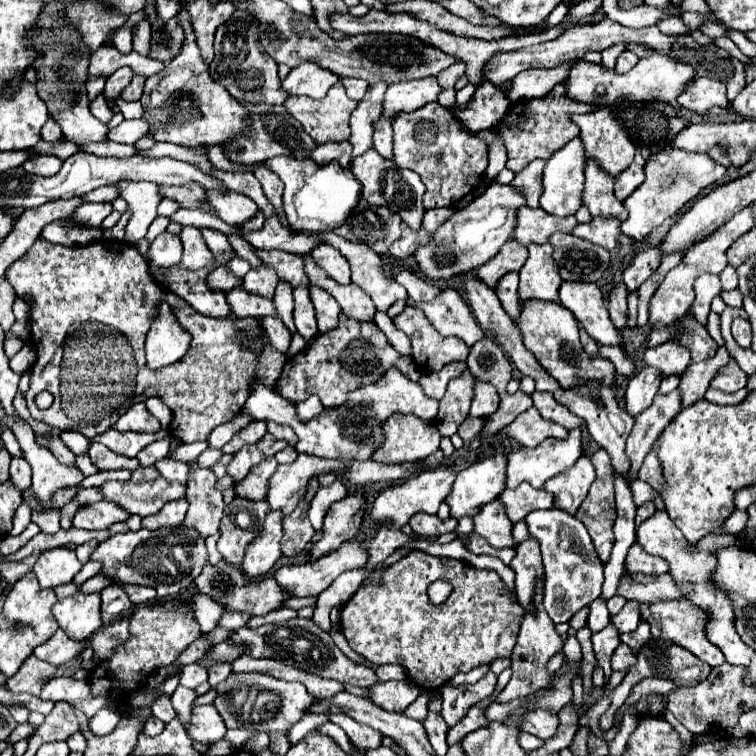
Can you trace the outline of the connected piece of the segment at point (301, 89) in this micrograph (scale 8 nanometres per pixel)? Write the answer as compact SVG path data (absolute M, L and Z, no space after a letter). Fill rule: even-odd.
M301 64L289 72L289 76L281 82L283 90L291 96L311 96L315 100L323 100L327 90L339 82L339 76L319 68L317 64Z

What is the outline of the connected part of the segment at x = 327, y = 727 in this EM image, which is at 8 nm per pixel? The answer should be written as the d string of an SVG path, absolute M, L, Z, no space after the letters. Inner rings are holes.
M325 722L325 724L321 724L317 730L323 732L323 734L327 734L329 738L333 738L345 752L347 752L347 748L351 746L351 740L347 738L347 734L345 734L337 724L333 724L333 722Z

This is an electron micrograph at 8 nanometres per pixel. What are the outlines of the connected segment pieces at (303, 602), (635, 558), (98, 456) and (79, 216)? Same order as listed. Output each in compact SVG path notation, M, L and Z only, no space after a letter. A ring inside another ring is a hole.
M291 598L291 600L285 601L281 607L298 611L303 606L315 606L315 602L317 602L317 598Z
M633 544L633 546L629 548L625 566L627 566L627 570L633 572L633 574L639 574L639 572L641 572L641 574L647 574L647 576L651 576L651 574L657 576L657 574L669 572L669 562L663 560L661 556L653 556L653 554L645 552L641 544Z
M93 444L91 446L91 462L99 468L99 470L137 470L139 468L139 460L137 458L127 458L127 456L119 456L115 452L111 452L107 446L103 444Z
M83 204L79 206L71 216L67 216L63 222L69 226L87 226L87 228L99 228L105 216L111 212L111 204Z

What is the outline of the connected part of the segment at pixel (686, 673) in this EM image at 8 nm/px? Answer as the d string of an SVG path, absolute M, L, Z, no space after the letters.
M653 640L651 644L647 644L647 648L643 648L643 652L637 654L637 664L629 670L629 674L626 674L623 681L613 692L613 704L611 704L609 710L600 718L600 727L604 731L608 731L612 726L611 723L611 712L615 712L629 696L631 688L643 680L645 676L657 676L657 678L669 678L673 680L677 686L695 686L699 680L705 680L707 674L709 674L709 666L703 664L699 658L695 658L691 652L687 652L685 648L679 648L677 644L669 644L669 646L663 646L659 644L659 640Z

